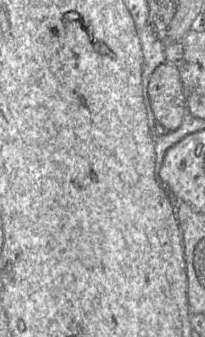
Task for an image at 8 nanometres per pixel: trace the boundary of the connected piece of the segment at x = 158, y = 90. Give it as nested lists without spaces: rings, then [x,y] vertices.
[[[165,62],[151,75],[149,98],[157,121],[169,131],[180,127],[186,112],[186,98],[179,68]]]

